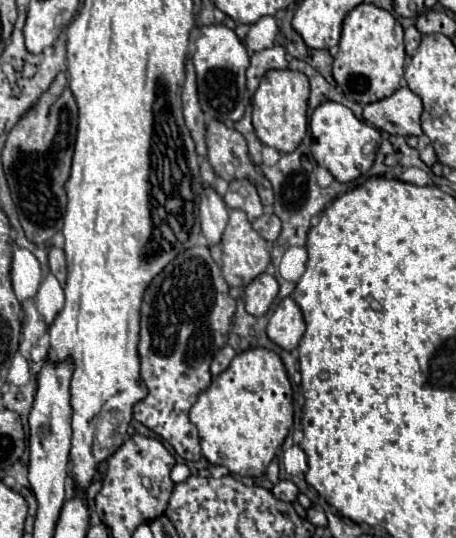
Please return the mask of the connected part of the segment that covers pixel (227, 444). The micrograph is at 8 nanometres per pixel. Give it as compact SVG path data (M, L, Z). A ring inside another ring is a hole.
M251 347L233 357L231 365L199 393L189 411L191 423L199 429L203 455L241 477L265 473L277 449L293 427L291 383L281 357L265 347Z

